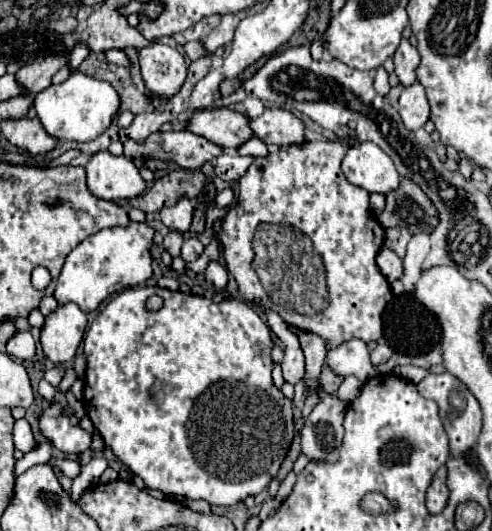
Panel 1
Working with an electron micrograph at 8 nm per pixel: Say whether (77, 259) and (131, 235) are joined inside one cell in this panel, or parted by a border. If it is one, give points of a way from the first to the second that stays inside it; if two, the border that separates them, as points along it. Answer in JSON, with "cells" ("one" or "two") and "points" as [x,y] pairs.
{"cells":"one","points":[[89,249]]}

